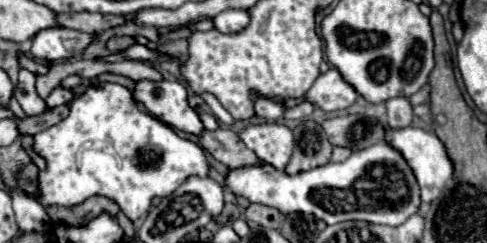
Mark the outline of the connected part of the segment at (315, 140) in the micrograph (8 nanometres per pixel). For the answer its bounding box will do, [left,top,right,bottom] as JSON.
[286,120,332,174]

